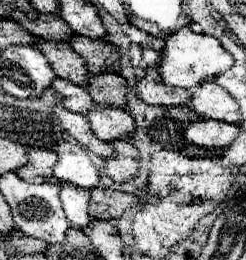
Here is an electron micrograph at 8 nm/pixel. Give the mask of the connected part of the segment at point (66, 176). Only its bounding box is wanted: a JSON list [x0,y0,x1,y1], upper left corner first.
[54,141,102,189]

